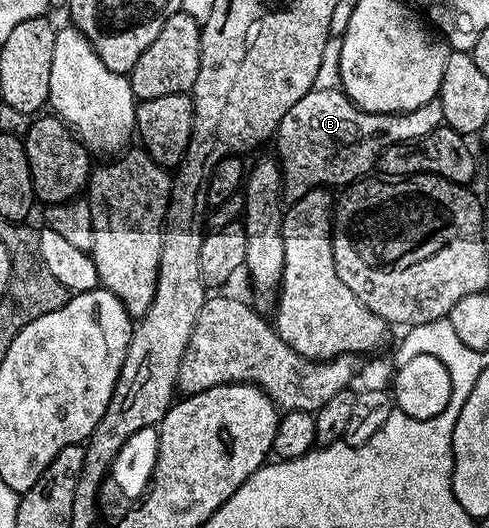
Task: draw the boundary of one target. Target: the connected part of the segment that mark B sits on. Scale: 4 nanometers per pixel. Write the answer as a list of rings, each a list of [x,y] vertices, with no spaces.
[[[339,87],[333,89],[315,89],[305,93],[285,117],[281,117],[281,125],[275,131],[273,146],[274,154],[283,171],[283,193],[288,200],[294,201],[305,197],[305,193],[326,188],[326,183],[350,185],[366,176],[370,167],[378,164],[383,150],[395,143],[414,143],[415,140],[433,133],[438,127],[444,126],[441,113],[441,101],[438,97],[429,100],[412,111],[399,111],[395,115],[382,115],[362,111],[355,102]]]

